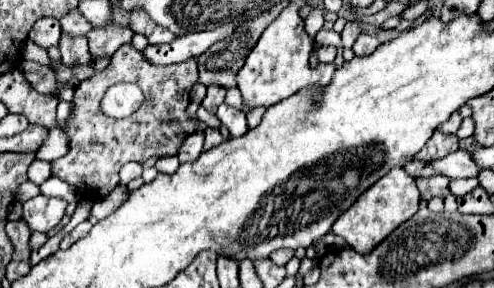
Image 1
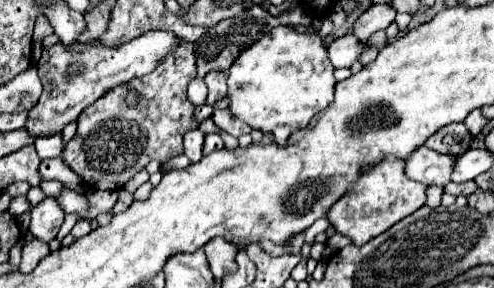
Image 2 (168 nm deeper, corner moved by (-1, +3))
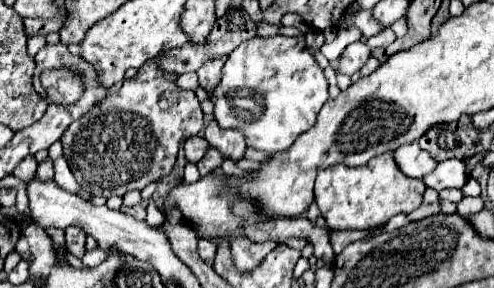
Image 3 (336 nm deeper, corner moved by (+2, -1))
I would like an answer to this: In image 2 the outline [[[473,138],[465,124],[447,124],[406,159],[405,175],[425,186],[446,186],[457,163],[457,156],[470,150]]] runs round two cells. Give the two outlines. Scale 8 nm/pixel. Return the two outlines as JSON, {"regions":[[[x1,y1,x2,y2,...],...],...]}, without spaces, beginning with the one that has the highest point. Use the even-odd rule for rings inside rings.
{"regions":[[[451,123,429,137,425,146,439,154,458,156,470,150,473,138,465,124]],[[423,145,422,148,417,148,417,150,406,159,405,175,411,178,411,180,425,184,425,186,436,184,437,186,444,187,450,182,450,177,456,163,456,155,439,154,439,152,430,150]]]}

